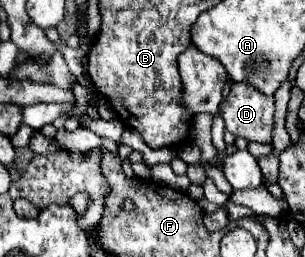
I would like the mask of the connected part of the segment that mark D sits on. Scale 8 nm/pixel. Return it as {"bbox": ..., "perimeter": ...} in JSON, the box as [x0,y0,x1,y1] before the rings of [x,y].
{"bbox":[220,84,274,142],"perimeter":[[[232,84],[232,92],[226,102],[222,102],[220,112],[226,122],[226,130],[234,136],[244,136],[250,142],[270,142],[274,126],[274,98],[264,96],[250,84]]]}

